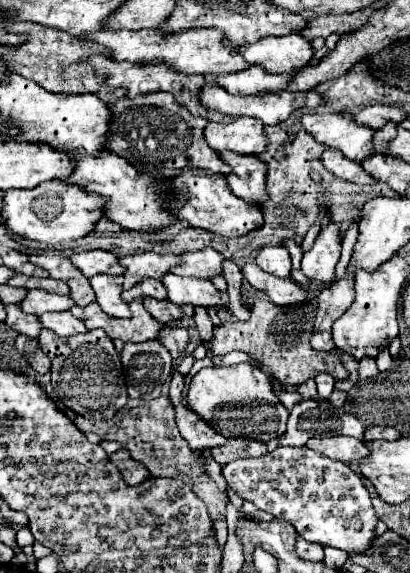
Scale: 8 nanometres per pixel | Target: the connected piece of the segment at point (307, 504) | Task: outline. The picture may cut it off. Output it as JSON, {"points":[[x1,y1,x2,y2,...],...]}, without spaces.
{"points":[[277,447,261,457,235,459,223,465,223,477,241,499,289,521,305,541,353,553,367,551,375,537,377,515,359,475,309,447]]}

